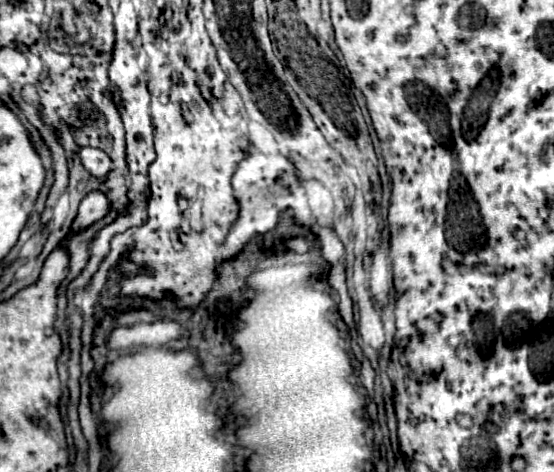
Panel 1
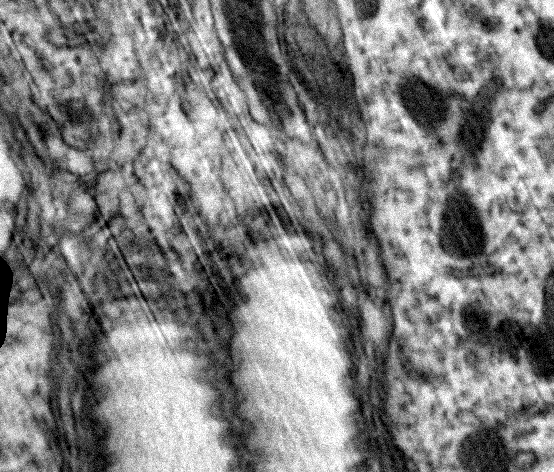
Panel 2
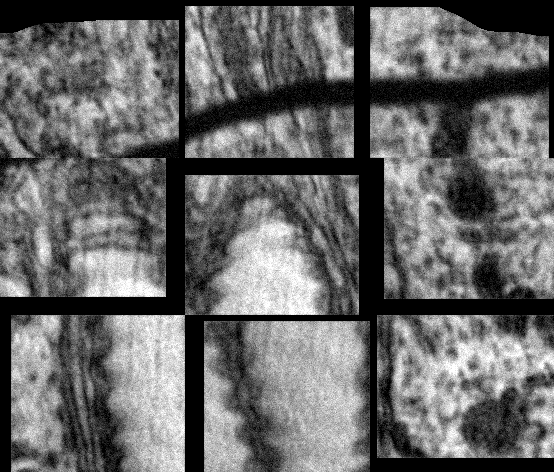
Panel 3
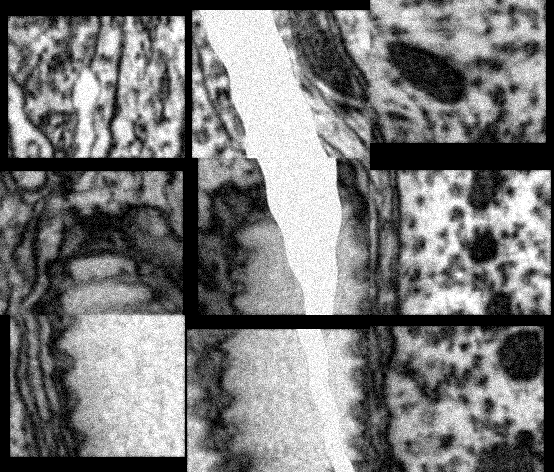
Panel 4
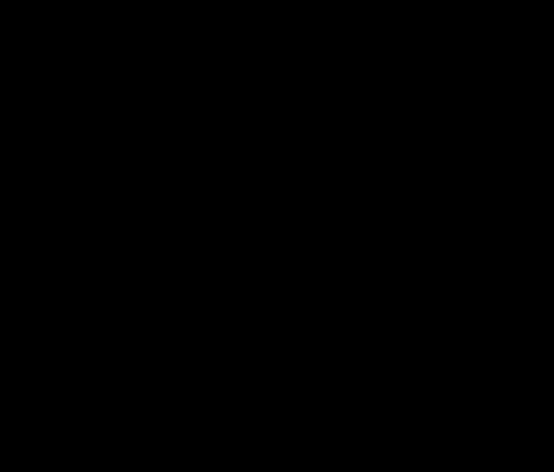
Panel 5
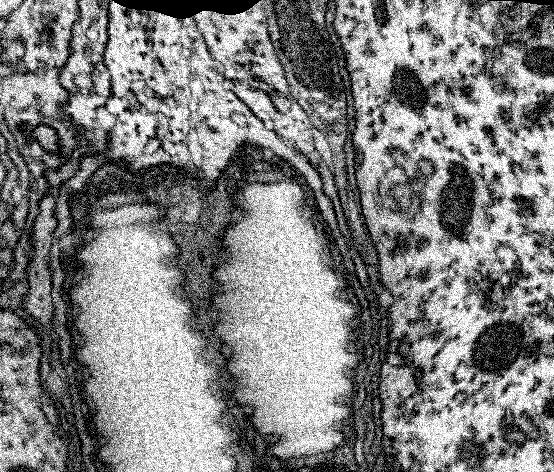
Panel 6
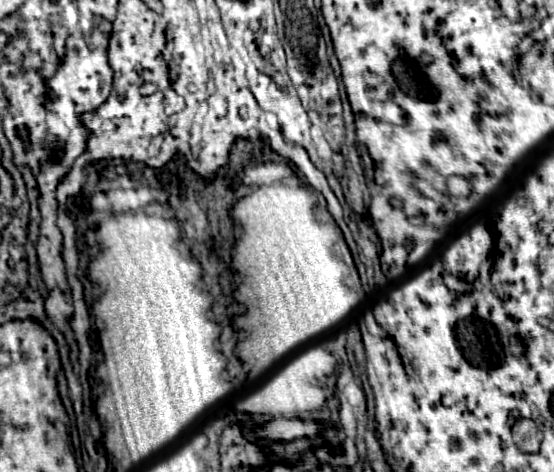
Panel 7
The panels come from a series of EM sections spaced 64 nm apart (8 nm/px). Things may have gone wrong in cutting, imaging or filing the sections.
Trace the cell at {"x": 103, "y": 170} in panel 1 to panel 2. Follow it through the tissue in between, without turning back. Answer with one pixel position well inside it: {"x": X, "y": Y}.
{"x": 71, "y": 158}

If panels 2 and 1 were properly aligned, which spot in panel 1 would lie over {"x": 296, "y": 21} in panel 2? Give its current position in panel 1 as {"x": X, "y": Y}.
{"x": 286, "y": 18}

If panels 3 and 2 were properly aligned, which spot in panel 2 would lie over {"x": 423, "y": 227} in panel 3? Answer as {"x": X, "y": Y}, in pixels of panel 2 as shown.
{"x": 415, "y": 267}

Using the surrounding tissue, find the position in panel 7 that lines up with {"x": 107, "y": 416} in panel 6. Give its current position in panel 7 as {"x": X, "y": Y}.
{"x": 119, "y": 435}

